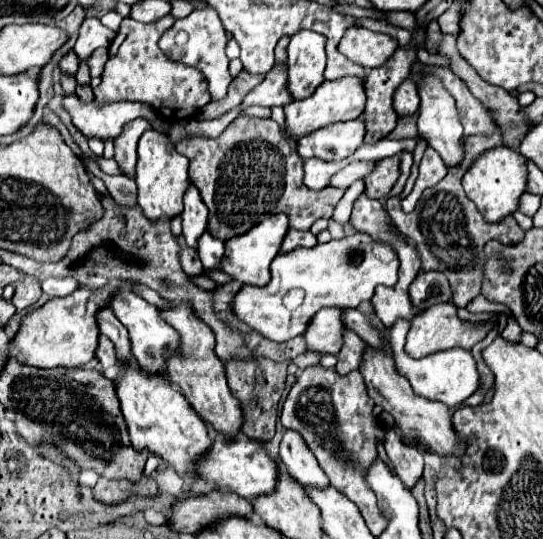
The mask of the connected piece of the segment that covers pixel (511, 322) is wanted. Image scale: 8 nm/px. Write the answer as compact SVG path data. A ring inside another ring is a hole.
M510 317L510 319L508 319L506 329L502 331L502 337L504 337L504 339L508 339L508 341L512 341L512 343L518 343L518 341L520 341L520 335L522 335L522 329L518 327L516 319L514 319L514 317Z

